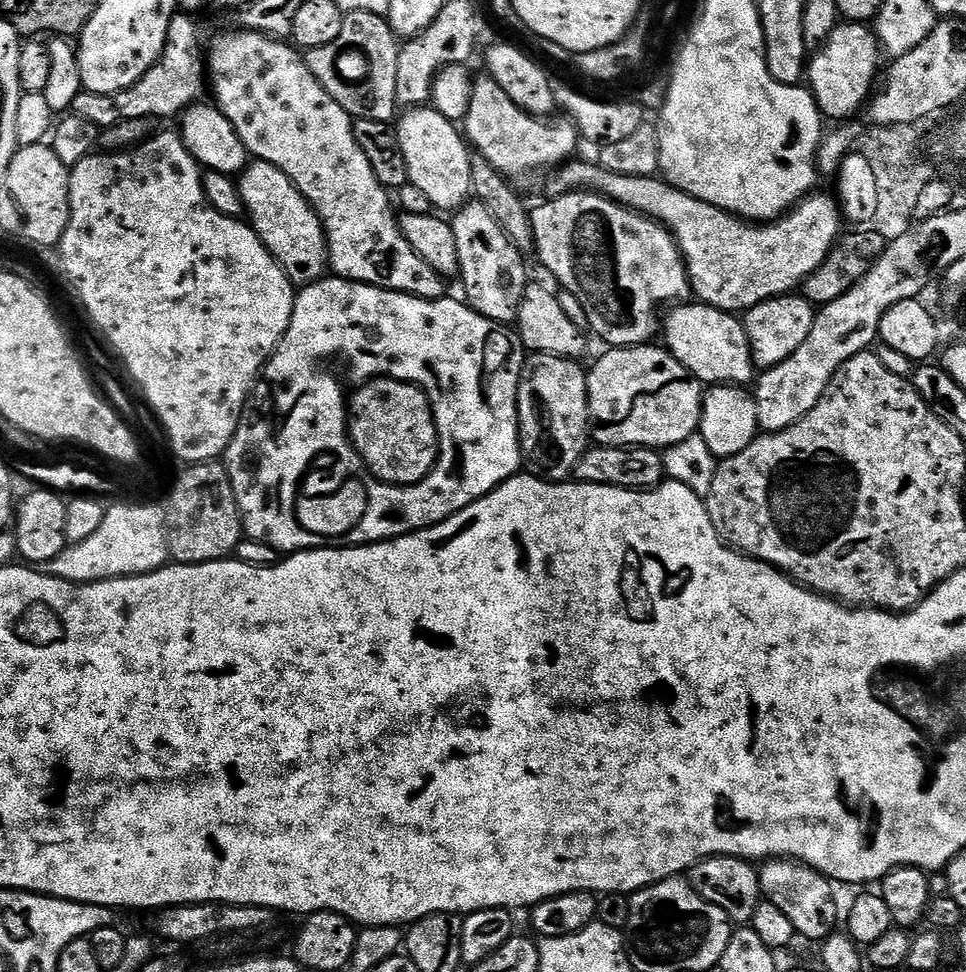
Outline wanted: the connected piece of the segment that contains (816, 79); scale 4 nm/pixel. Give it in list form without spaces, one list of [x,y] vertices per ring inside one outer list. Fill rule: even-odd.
[[[864,22],[837,24],[828,41],[815,49],[814,55],[806,64],[806,84],[812,97],[816,99],[816,105],[827,119],[829,116],[836,120],[832,122],[844,122],[840,120],[854,115],[860,107],[861,111],[869,103],[874,85],[882,72],[880,56],[882,57],[882,49],[875,31]]]

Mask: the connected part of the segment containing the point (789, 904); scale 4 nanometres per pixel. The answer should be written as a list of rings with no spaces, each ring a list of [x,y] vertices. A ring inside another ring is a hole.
[[[777,858],[763,861],[759,869],[760,894],[767,903],[778,906],[790,923],[794,925],[797,937],[823,942],[827,936],[837,931],[836,919],[841,919],[842,908],[836,905],[836,892],[833,881],[800,861],[791,858]]]

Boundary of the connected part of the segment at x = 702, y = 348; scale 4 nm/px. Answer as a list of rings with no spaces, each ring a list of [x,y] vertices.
[[[680,302],[672,310],[662,320],[663,343],[692,376],[697,376],[705,386],[748,386],[753,383],[758,369],[752,358],[752,347],[743,323],[733,313],[699,302]]]

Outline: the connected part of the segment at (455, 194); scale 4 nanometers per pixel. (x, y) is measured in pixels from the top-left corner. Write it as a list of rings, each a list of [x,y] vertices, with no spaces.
[[[431,106],[407,109],[395,125],[398,142],[406,158],[408,183],[424,191],[436,210],[462,208],[473,195],[470,174],[472,152],[461,129],[459,132],[456,128],[459,127],[453,121],[442,118],[442,114],[438,114]]]

